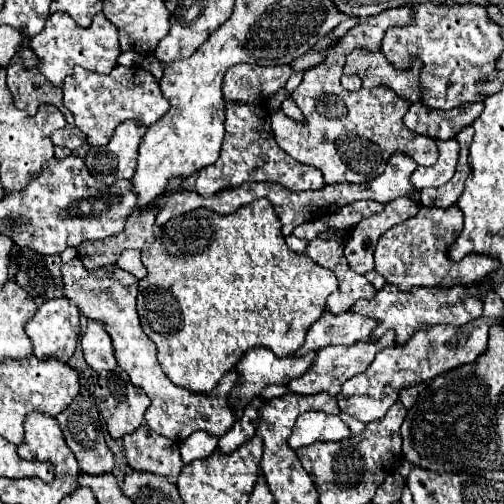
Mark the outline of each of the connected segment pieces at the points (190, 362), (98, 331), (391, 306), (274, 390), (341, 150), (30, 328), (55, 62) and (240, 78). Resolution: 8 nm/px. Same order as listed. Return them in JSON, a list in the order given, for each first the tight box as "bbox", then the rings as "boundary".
[{"bbox":[137,198,337,392],"boundary":[[[257,198],[251,204],[239,208],[237,212],[233,212],[229,216],[219,216],[217,212],[211,212],[207,208],[199,208],[197,218],[193,216],[193,218],[181,220],[181,216],[177,216],[173,224],[167,224],[161,228],[161,232],[157,234],[155,242],[149,248],[141,250],[141,262],[147,268],[147,276],[143,280],[139,280],[139,296],[137,296],[137,312],[141,318],[143,332],[157,344],[157,356],[159,356],[159,364],[161,364],[165,376],[173,384],[185,386],[187,390],[193,390],[193,392],[211,392],[215,388],[215,384],[219,382],[219,378],[223,374],[231,372],[249,348],[265,346],[271,352],[275,352],[275,356],[281,356],[281,358],[293,354],[303,344],[309,326],[325,312],[327,296],[337,290],[337,278],[331,270],[321,268],[307,254],[295,254],[293,250],[287,248],[285,238],[281,234],[281,222],[267,198]]]},{"bbox":[81,322,117,374],"boundary":[[[99,322],[87,324],[87,330],[81,338],[81,348],[83,348],[83,358],[85,358],[87,366],[91,366],[97,374],[113,372],[117,368],[111,338],[103,330],[103,324],[99,324]]]},{"bbox":[351,284,483,344],"boundary":[[[385,284],[385,290],[379,290],[371,300],[359,300],[351,308],[363,316],[375,318],[379,324],[371,332],[369,340],[379,340],[387,330],[395,332],[395,344],[405,344],[413,332],[433,326],[433,324],[453,324],[463,326],[467,320],[475,320],[481,316],[483,302],[479,296],[467,296],[467,286],[451,286],[451,288],[415,288],[411,292],[401,292],[391,284]]]},{"bbox":[259,385,290,401],"boundary":[[[270,385],[265,387],[261,391],[259,396],[268,401],[272,398],[279,397],[282,396],[283,394],[288,393],[290,393],[290,391],[285,385]]]},{"bbox":[271,6,437,184],"boundary":[[[403,6],[395,10],[385,10],[375,18],[363,20],[341,38],[339,46],[335,46],[335,50],[331,50],[331,54],[327,54],[327,58],[319,66],[307,70],[303,82],[291,94],[293,102],[305,114],[303,124],[283,118],[281,112],[271,114],[277,144],[295,160],[319,168],[327,184],[369,182],[385,170],[387,160],[395,152],[411,156],[419,166],[433,166],[437,162],[435,142],[431,138],[407,130],[407,126],[403,124],[403,116],[411,106],[407,100],[399,98],[391,88],[385,86],[361,88],[357,92],[345,90],[341,86],[345,58],[353,48],[364,46],[371,52],[379,50],[385,30],[389,26],[405,26],[407,22],[411,22],[411,18],[411,8]]]},{"bbox":[25,298,79,362],"boundary":[[[67,298],[43,302],[25,326],[25,334],[33,342],[37,358],[59,358],[67,362],[77,346],[79,310]]]},{"bbox":[29,12,119,86],"boundary":[[[55,12],[47,18],[45,28],[29,40],[29,48],[41,58],[39,72],[53,84],[53,86],[63,86],[65,76],[73,74],[75,66],[81,66],[91,72],[99,74],[109,74],[115,68],[119,52],[119,42],[117,42],[117,30],[115,26],[103,16],[97,14],[93,18],[93,24],[89,28],[81,28],[75,20],[71,20],[67,14]]]},{"bbox":[223,64,293,104],"boundary":[[[235,64],[225,72],[223,98],[241,100],[249,104],[265,104],[271,94],[285,86],[293,74],[291,66],[257,66],[257,64]]]}]

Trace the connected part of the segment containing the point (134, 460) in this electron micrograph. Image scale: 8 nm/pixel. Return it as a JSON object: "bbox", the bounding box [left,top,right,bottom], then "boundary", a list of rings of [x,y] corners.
{"bbox":[123,426,181,478],"boundary":[[[145,426],[123,438],[127,462],[141,472],[153,472],[167,478],[177,478],[181,472],[181,454],[177,442],[163,438]]]}

